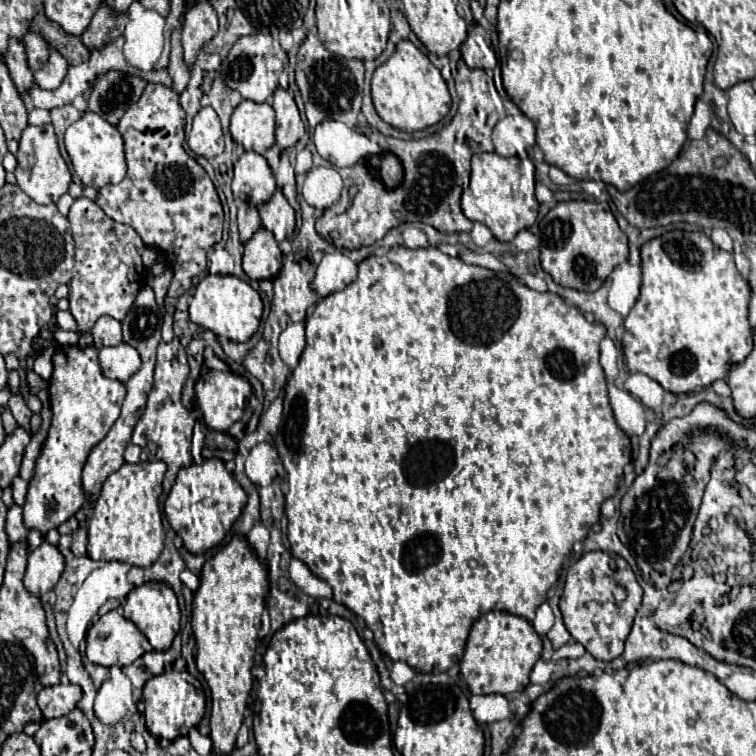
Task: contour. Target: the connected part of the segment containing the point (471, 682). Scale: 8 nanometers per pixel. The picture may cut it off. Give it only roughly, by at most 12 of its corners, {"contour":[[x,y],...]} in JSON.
{"contour":[[489,611],[473,623],[461,677],[473,695],[529,685],[541,637]]}

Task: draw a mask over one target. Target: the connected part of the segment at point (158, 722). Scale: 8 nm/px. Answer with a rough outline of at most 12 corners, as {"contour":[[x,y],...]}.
{"contour":[[189,671],[143,687],[145,725],[159,739],[197,727],[205,693]]}

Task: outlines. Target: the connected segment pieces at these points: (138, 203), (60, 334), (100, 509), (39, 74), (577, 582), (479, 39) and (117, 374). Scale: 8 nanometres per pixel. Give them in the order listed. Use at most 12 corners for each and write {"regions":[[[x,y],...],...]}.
{"regions":[[[149,83],[117,125],[127,175],[97,205],[167,253],[173,299],[223,207],[185,153],[179,95]],[[57,329],[53,336],[62,347],[78,345],[79,333]],[[163,461],[123,463],[87,523],[87,555],[151,567]],[[51,47],[49,61],[35,71],[43,89],[59,87],[69,63]],[[589,551],[559,607],[595,659],[623,645],[643,589],[625,559]],[[471,27],[463,59],[473,69],[498,65],[491,35]],[[131,345],[99,351],[99,365],[109,379],[127,383],[141,367]]]}

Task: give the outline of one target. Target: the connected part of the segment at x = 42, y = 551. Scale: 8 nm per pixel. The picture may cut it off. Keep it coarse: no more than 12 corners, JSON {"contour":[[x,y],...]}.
{"contour":[[41,543],[27,563],[25,589],[45,597],[59,581],[65,559]]}

